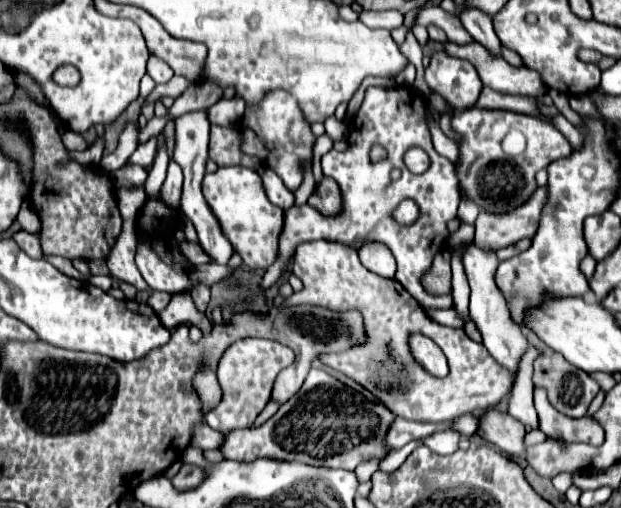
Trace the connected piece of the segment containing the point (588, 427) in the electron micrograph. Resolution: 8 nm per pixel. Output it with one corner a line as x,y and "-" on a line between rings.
543,388
533,390
535,408
539,414
541,430
551,438
563,438
567,442
587,442
587,444
603,444
603,428
593,418
569,418
557,412
547,400
547,392

